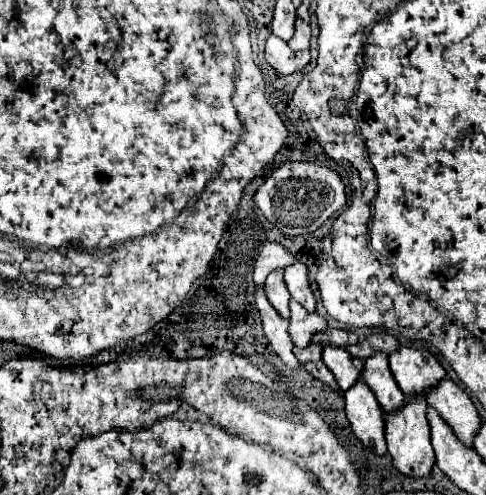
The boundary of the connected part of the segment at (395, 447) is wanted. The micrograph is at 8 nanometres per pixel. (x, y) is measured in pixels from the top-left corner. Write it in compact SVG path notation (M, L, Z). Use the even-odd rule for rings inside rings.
M408 398L406 406L394 414L386 414L386 442L388 452L392 456L392 464L398 472L410 478L424 478L430 474L436 458L434 448L430 442L430 426L426 420L426 400L422 398Z

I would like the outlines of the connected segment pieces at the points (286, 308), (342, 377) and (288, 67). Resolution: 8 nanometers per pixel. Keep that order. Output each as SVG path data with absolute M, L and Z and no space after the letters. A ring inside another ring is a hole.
M276 270L274 274L268 274L266 286L264 286L266 298L268 302L274 306L274 310L282 316L282 318L290 318L290 292L286 290L284 278L282 278L282 270Z
M326 346L324 364L330 368L338 386L344 392L358 382L364 370L364 360L358 360L352 354L348 354L348 350L338 350L336 346Z
M270 36L266 40L264 58L278 74L286 76L286 74L292 74L296 70L306 68L310 62L310 52L308 50L294 52L294 50L290 50L290 46L284 40L280 40L278 36Z

